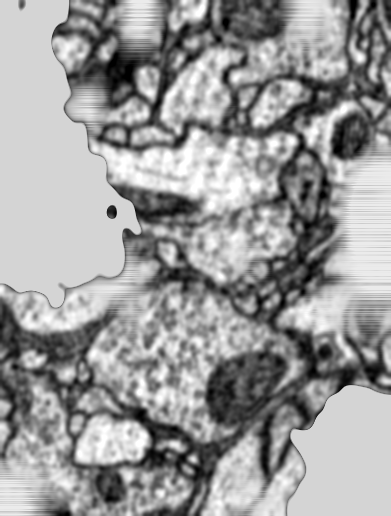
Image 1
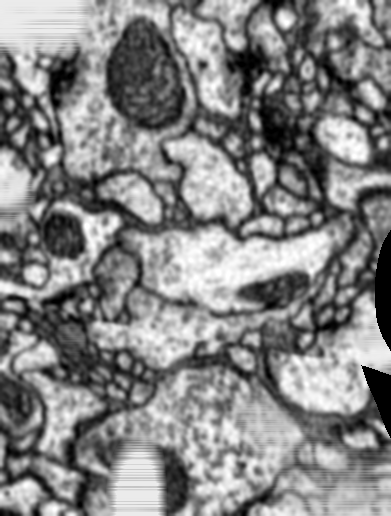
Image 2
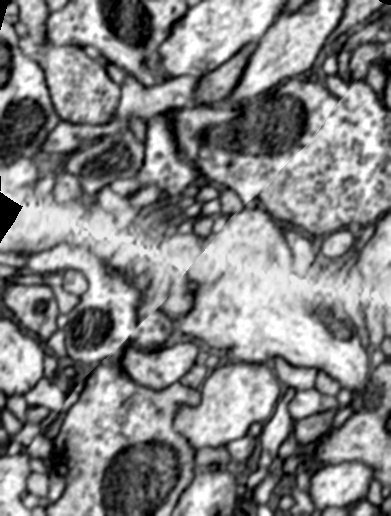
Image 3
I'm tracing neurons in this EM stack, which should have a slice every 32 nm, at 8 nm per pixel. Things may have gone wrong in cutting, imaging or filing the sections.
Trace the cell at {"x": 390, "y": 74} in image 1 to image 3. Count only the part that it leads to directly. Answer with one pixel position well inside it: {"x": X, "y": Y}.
{"x": 16, "y": 361}

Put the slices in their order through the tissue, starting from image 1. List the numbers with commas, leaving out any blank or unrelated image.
1, 2, 3

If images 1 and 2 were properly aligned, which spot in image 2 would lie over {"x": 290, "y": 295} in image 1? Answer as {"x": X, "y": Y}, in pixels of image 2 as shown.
{"x": 96, "y": 385}

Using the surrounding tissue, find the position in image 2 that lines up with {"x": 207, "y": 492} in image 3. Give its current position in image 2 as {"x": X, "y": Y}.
{"x": 212, "y": 90}

